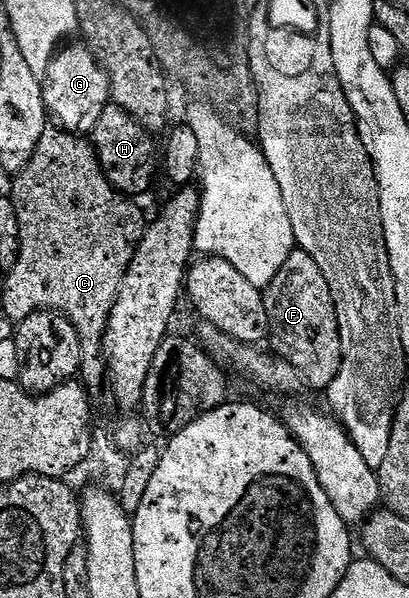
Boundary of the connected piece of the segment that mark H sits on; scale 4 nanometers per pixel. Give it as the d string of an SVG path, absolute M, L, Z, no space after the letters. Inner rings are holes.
M110 104L98 116L98 124L92 129L90 141L100 158L100 167L108 175L110 184L125 196L144 194L152 186L158 174L158 146L152 143L153 135L136 119L130 117L119 106Z

